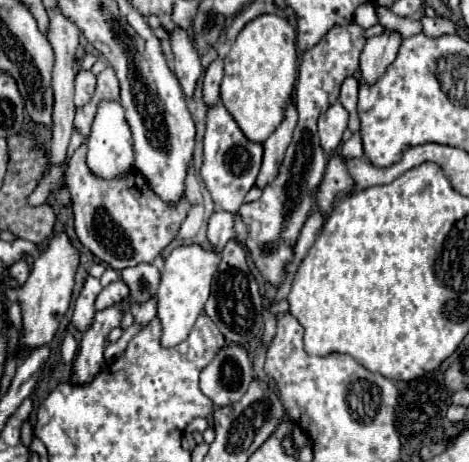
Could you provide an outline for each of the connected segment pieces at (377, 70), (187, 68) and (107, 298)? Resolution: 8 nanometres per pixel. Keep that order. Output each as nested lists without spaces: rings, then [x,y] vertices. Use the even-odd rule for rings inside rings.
[[[391,31],[379,37],[369,37],[361,53],[361,75],[365,85],[373,85],[385,69],[395,61],[401,45],[401,35]]]
[[[171,29],[171,47],[173,47],[173,55],[175,55],[175,75],[181,83],[181,89],[185,93],[185,97],[193,97],[193,89],[197,79],[201,77],[201,59],[199,53],[195,49],[193,39],[189,37],[189,33],[185,29]]]
[[[119,279],[119,281],[107,285],[107,287],[101,291],[101,295],[99,295],[97,301],[95,301],[95,309],[97,309],[97,311],[103,311],[103,309],[107,309],[107,307],[111,307],[111,305],[117,305],[117,303],[123,301],[123,297],[127,297],[127,295],[129,295],[129,289],[127,289],[127,285]]]

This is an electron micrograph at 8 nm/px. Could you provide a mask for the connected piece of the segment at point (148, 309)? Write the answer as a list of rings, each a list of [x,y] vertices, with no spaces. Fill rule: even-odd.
[[[149,299],[149,301],[145,301],[145,303],[141,303],[135,311],[133,311],[133,315],[135,315],[135,321],[141,325],[141,327],[145,327],[151,319],[155,319],[155,315],[157,315],[157,303],[155,303],[155,299]]]

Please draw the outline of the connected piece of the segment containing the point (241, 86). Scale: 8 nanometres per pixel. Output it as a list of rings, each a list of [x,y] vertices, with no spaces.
[[[259,15],[241,29],[225,57],[221,101],[249,141],[265,143],[265,139],[279,127],[285,117],[285,107],[293,99],[295,79],[295,29],[279,15]]]

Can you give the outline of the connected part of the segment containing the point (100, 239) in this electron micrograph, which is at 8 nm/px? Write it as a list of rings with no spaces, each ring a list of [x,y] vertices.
[[[81,145],[71,155],[65,171],[65,183],[73,199],[75,235],[79,243],[115,271],[135,267],[139,263],[153,263],[155,257],[161,255],[161,251],[175,239],[189,209],[187,199],[173,205],[161,201],[137,171],[111,181],[99,179],[89,173],[85,153],[87,147]]]

